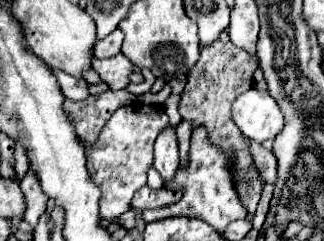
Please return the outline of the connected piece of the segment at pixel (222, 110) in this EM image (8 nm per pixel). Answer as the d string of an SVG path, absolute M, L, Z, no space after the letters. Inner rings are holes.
M223 32L211 46L201 48L201 58L189 70L187 84L181 94L181 102L179 102L179 114L183 120L193 122L193 126L205 126L209 130L211 142L215 142L223 150L233 152L233 156L235 156L235 172L233 172L235 188L237 188L237 194L239 194L243 206L249 210L249 214L253 214L257 208L263 182L261 182L257 170L253 168L251 154L247 150L243 134L233 124L231 106L233 106L233 100L237 100L237 96L241 96L241 92L247 92L249 88L253 88L255 68L257 68L257 60L249 52L243 52L241 48L237 48L229 40L227 32Z

